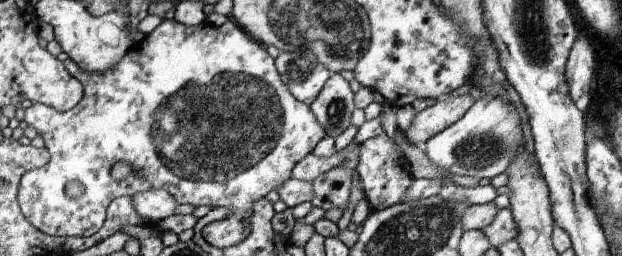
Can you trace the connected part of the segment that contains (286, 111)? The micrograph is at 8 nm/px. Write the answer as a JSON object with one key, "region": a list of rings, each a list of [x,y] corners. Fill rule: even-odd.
{"region":[[[162,19],[145,40],[134,44],[132,52],[128,52],[116,66],[112,66],[106,72],[88,72],[80,68],[72,59],[63,62],[69,73],[76,77],[83,85],[84,98],[72,110],[60,112],[44,103],[34,103],[25,110],[25,121],[34,126],[37,134],[45,140],[45,147],[51,153],[51,159],[44,166],[30,170],[23,176],[19,185],[19,205],[23,215],[43,233],[54,237],[90,237],[103,227],[107,216],[109,204],[115,198],[124,195],[138,194],[150,189],[167,189],[172,196],[179,201],[179,204],[194,204],[194,206],[226,206],[236,212],[248,212],[252,204],[260,198],[264,198],[268,192],[278,190],[282,184],[290,179],[292,169],[302,158],[313,152],[314,147],[327,135],[327,130],[312,112],[310,106],[302,104],[292,96],[291,89],[283,80],[282,74],[274,66],[274,58],[266,51],[266,46],[254,40],[243,28],[238,28],[231,20],[221,26],[214,26],[208,21],[196,26],[186,26],[174,19]],[[116,162],[126,162],[134,174],[126,176],[124,180],[116,180],[112,176],[112,166]],[[80,182],[84,192],[76,198],[68,196],[64,190],[66,186]]]}

